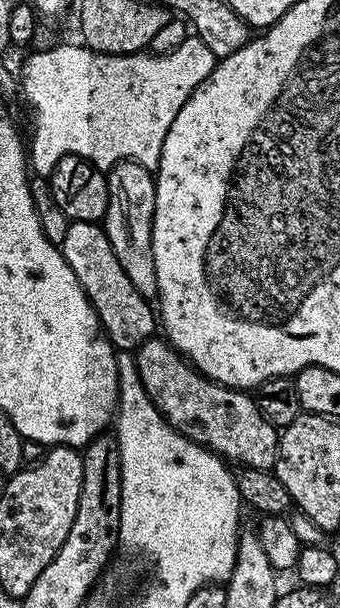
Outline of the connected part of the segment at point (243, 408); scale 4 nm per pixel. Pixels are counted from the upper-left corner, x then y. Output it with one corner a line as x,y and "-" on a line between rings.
163,337
147,338
134,353
146,396
150,396
160,415
175,430
229,463
241,462
241,467
259,470
275,467
280,436
277,427
271,426
266,416
262,416
251,393
210,380

